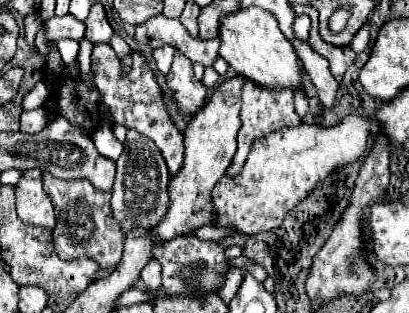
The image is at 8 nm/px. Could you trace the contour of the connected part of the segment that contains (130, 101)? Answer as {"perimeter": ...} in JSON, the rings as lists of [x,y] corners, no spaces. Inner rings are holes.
{"perimeter":[[[108,43],[94,45],[94,53],[92,53],[94,83],[100,91],[102,103],[108,105],[108,109],[110,109],[112,121],[116,125],[122,125],[126,129],[136,129],[138,133],[150,137],[162,151],[170,175],[176,175],[178,169],[182,167],[182,159],[184,159],[182,133],[176,127],[176,123],[172,121],[172,117],[164,105],[164,93],[158,87],[158,81],[154,77],[154,71],[148,67],[146,57],[140,51],[132,51],[130,57],[132,57],[130,71],[124,73],[120,57],[114,53],[114,49]]]}

